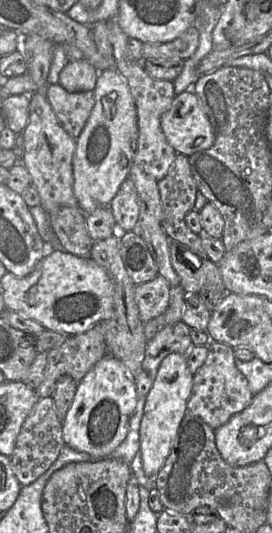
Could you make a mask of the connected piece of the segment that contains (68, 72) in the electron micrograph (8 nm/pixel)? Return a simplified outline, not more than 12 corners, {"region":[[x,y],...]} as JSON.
{"region":[[69,61],[58,84],[68,92],[94,91],[98,71]]}

